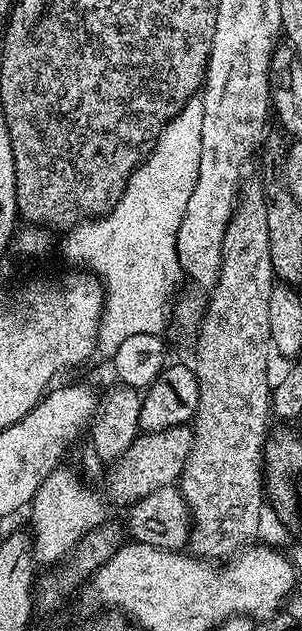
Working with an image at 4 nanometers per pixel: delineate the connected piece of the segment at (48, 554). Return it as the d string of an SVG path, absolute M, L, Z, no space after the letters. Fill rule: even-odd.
M60 465L38 486L34 501L28 508L30 523L34 526L32 538L34 540L33 556L39 564L57 565L73 551L88 532L103 526L106 511L102 508L103 500L93 495L84 487L80 480L66 468Z

